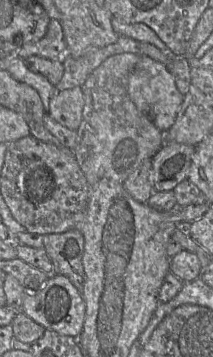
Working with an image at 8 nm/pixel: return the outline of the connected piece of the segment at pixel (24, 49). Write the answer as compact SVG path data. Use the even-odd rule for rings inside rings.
M51 19L45 36L37 42L22 44L16 56L25 59L29 56L40 56L50 60L61 60L66 54L66 43L63 28L59 20Z

